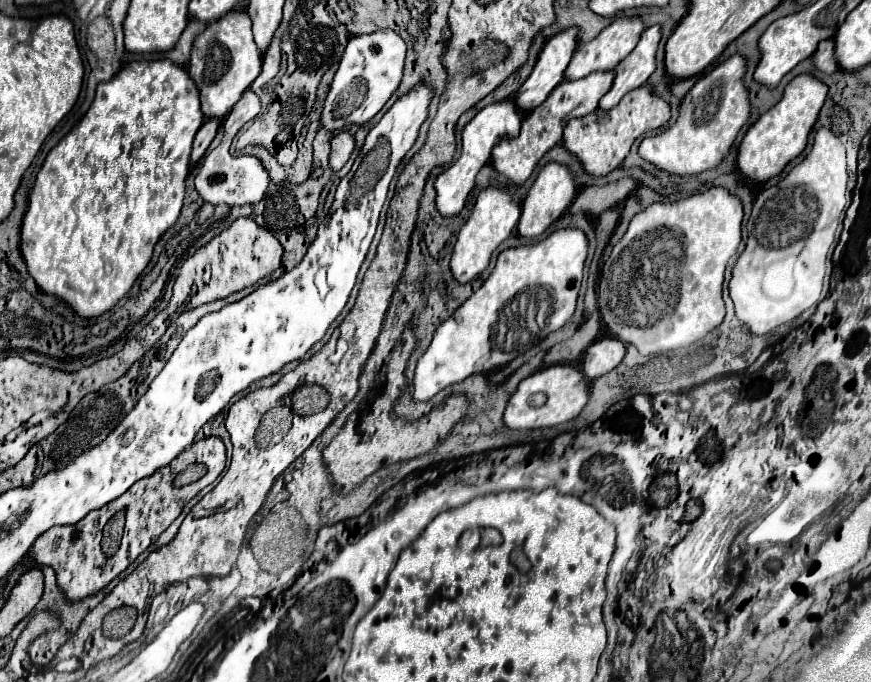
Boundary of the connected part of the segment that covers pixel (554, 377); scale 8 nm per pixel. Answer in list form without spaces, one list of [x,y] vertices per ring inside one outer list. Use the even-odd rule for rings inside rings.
[[[552,365],[546,369],[538,369],[536,373],[528,375],[518,389],[514,391],[514,395],[510,397],[506,411],[504,411],[504,423],[510,429],[544,429],[544,427],[554,427],[566,421],[572,421],[574,417],[578,417],[578,413],[584,409],[588,401],[588,383],[582,377],[582,373],[572,367],[572,365]],[[532,393],[544,393],[546,395],[546,403],[542,407],[530,407],[528,405],[528,397]]]

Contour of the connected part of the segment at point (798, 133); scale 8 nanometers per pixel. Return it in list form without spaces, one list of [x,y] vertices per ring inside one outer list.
[[[798,75],[794,77],[788,87],[784,89],[782,99],[770,107],[766,113],[762,113],[758,117],[758,121],[748,129],[748,133],[744,135],[742,143],[738,145],[738,169],[742,171],[742,175],[746,175],[748,179],[762,183],[768,181],[776,175],[780,175],[784,171],[784,167],[802,153],[802,149],[806,147],[810,129],[814,127],[820,107],[824,105],[824,99],[828,95],[828,87],[818,81],[812,75]]]

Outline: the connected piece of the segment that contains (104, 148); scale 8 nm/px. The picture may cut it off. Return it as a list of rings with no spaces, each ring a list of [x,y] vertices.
[[[170,59],[132,61],[126,67],[122,67],[110,81],[98,83],[96,97],[94,97],[88,113],[46,155],[46,159],[44,159],[44,163],[42,163],[38,175],[36,175],[36,183],[34,183],[34,187],[30,191],[30,197],[28,197],[28,209],[26,209],[26,215],[24,215],[24,221],[22,221],[20,251],[22,251],[22,257],[28,265],[30,277],[36,281],[36,285],[40,289],[44,289],[44,293],[62,299],[68,307],[72,307],[72,311],[78,317],[92,319],[92,317],[100,317],[102,313],[110,311],[132,289],[134,281],[148,267],[156,241],[176,223],[176,219],[180,215],[182,199],[184,199],[184,181],[186,181],[188,167],[190,167],[188,157],[190,157],[194,135],[196,135],[196,131],[200,129],[202,123],[204,123],[204,117],[202,117],[202,111],[200,111],[198,87],[194,85],[194,81],[190,81],[190,75],[180,65],[172,63]]]

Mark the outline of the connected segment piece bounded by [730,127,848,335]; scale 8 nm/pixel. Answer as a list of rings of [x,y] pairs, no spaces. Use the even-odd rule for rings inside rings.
[[[820,127],[814,135],[814,145],[806,159],[798,163],[780,183],[764,189],[756,197],[752,215],[748,219],[750,235],[744,251],[734,263],[730,279],[730,297],[736,305],[736,317],[746,323],[752,333],[772,333],[776,327],[790,323],[820,301],[826,255],[834,241],[840,213],[846,205],[846,181],[846,147],[830,129]]]

